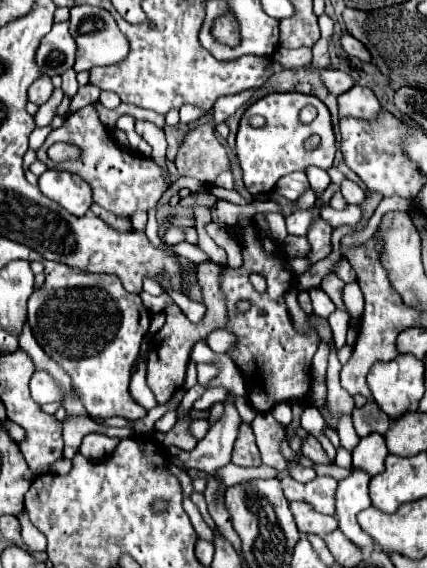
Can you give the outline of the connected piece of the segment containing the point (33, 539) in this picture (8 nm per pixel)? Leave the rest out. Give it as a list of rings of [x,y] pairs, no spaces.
[[[21,511],[21,515],[17,515],[17,519],[21,521],[21,531],[23,531],[23,541],[31,551],[45,551],[47,549],[47,541],[45,535],[33,527],[33,523],[27,517],[27,511]]]

